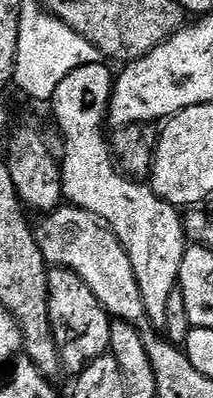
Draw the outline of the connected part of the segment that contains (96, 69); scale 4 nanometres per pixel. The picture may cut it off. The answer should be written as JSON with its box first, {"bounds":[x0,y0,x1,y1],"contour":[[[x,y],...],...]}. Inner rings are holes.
{"bounds":[51,61,187,328],"contour":[[[99,61],[75,68],[75,72],[59,84],[51,100],[57,126],[65,137],[65,158],[63,154],[60,159],[64,201],[100,218],[120,240],[127,256],[131,256],[131,268],[135,268],[135,280],[139,280],[139,292],[143,292],[143,308],[147,308],[149,321],[161,328],[167,316],[167,300],[179,286],[177,277],[187,249],[182,215],[178,207],[164,202],[148,185],[126,178],[109,153],[104,130],[115,74],[105,65],[104,61]]]}

